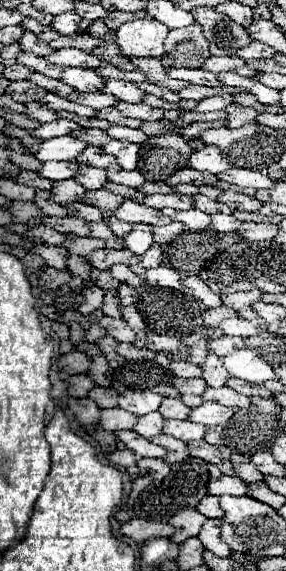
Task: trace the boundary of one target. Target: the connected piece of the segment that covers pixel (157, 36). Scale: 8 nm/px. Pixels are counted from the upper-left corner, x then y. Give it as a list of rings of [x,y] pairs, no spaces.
[[[137,19],[119,25],[115,43],[123,57],[161,57],[169,29],[155,19]]]

